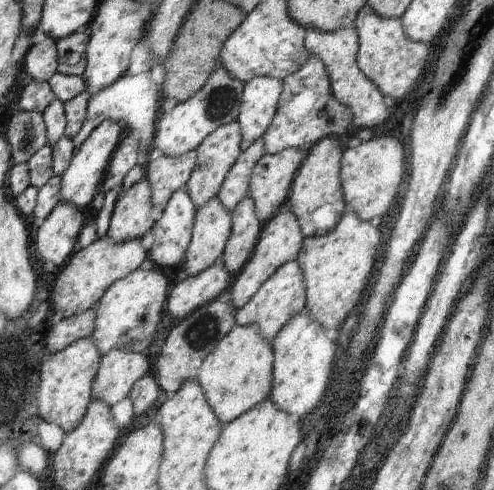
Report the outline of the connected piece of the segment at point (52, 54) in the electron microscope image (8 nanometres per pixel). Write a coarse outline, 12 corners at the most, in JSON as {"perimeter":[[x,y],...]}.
{"perimeter":[[58,41],[31,45],[24,64],[33,79],[49,82],[58,72]]}

